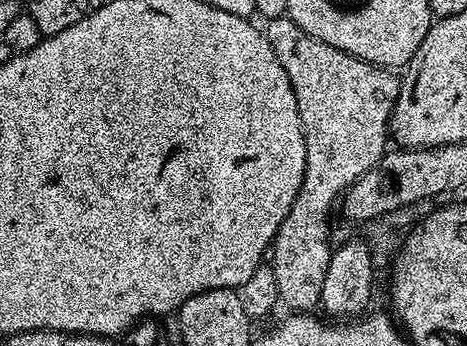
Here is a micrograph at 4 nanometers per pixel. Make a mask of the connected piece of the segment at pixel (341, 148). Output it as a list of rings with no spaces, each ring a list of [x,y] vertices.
[[[288,17],[268,20],[263,30],[271,49],[275,49],[275,57],[279,57],[279,65],[283,65],[283,73],[287,73],[287,81],[291,81],[301,128],[305,134],[303,185],[287,217],[283,217],[283,225],[279,225],[277,236],[271,244],[271,266],[275,273],[275,285],[279,288],[278,300],[282,304],[286,303],[290,312],[309,313],[320,304],[323,277],[327,277],[331,254],[329,214],[332,211],[334,214],[346,189],[359,181],[359,177],[363,177],[363,173],[367,173],[367,169],[375,166],[385,154],[385,139],[387,143],[390,138],[389,118],[393,115],[395,101],[399,97],[401,79],[393,76],[396,74],[390,68],[376,67],[374,63],[363,61],[343,49],[335,49],[335,45],[327,45],[327,41],[311,37],[311,33],[299,29],[299,25],[295,25],[295,21]]]

